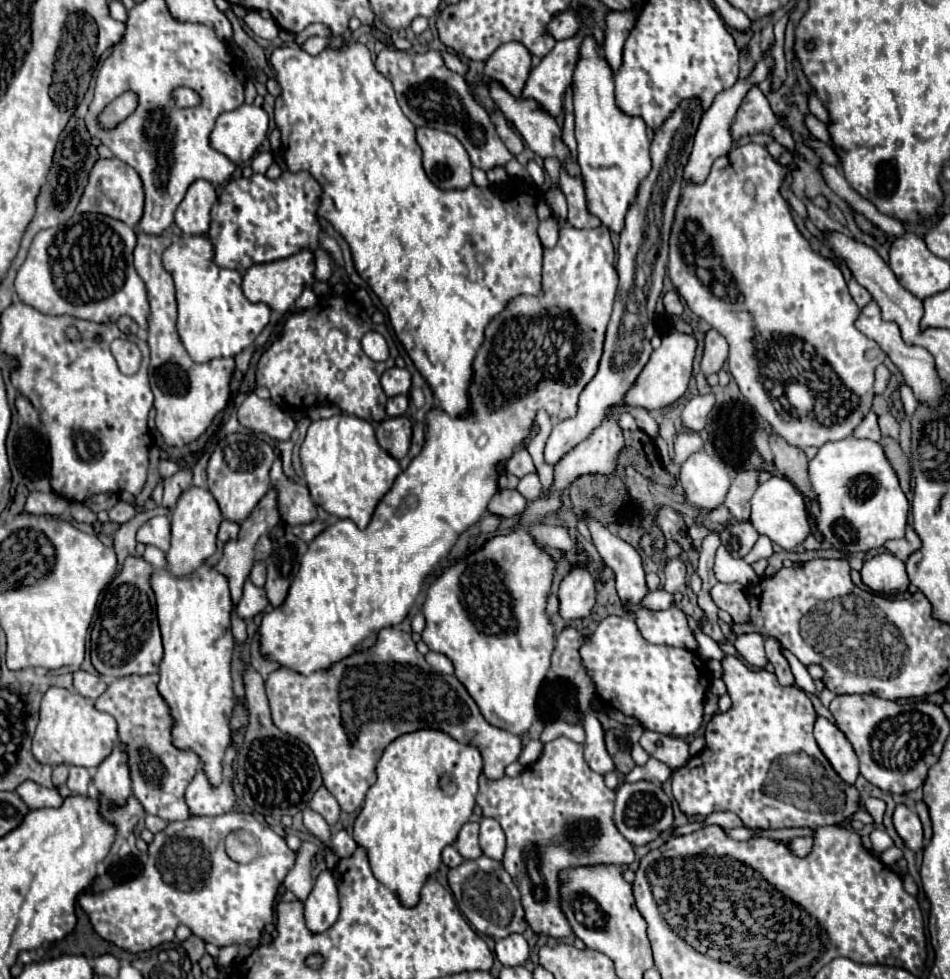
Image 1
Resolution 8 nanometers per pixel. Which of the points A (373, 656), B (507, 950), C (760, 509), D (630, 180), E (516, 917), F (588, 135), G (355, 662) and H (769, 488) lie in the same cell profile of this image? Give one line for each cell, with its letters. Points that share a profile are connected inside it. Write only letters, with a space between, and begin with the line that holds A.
A G
B
C H
D F
E

